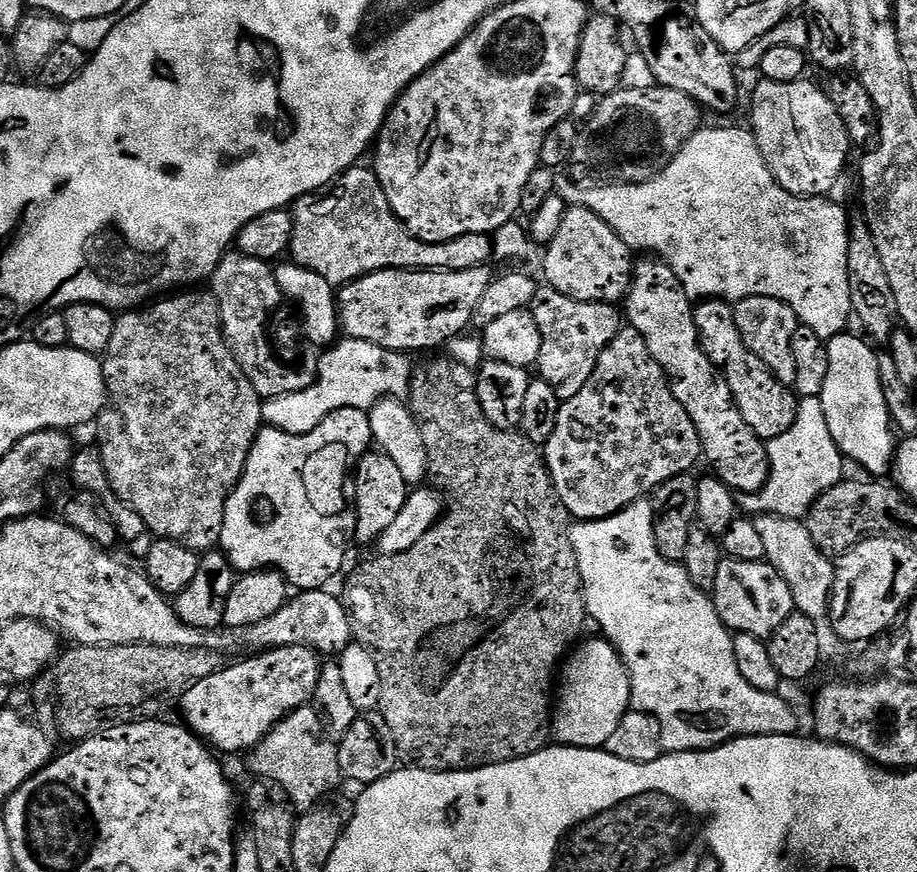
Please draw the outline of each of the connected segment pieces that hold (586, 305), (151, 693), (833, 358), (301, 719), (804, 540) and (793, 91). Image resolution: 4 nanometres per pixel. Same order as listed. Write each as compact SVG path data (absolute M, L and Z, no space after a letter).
M547 286L537 287L532 299L531 314L538 330L542 334L542 350L536 359L535 367L540 368L539 379L554 386L554 394L558 394L561 402L574 398L586 382L590 382L590 374L594 374L594 366L598 366L598 358L606 346L620 333L622 327L622 312L617 305L603 304L602 302L578 302L574 298L566 298L558 290Z
M81 644L79 646L69 647L69 652L61 651L58 659L31 685L32 696L40 704L56 704L56 728L60 731L60 736L67 742L79 742L89 740L91 736L98 736L100 733L117 728L118 726L126 726L133 724L139 720L154 720L161 715L167 704L172 705L182 696L186 694L186 690L190 690L194 686L198 686L198 682L202 682L206 678L210 678L210 674L218 674L225 666L226 660L223 655L209 648L171 648L170 646L150 646L149 644L127 644L126 646L90 646L89 644Z
M841 334L827 341L830 370L826 370L826 386L822 386L819 396L822 410L826 410L826 426L830 426L830 434L840 448L840 452L849 461L861 464L867 475L872 478L884 478L889 475L894 464L894 425L886 410L886 398L882 398L882 382L878 378L877 349L863 335L848 336Z
M312 706L294 710L285 720L277 722L263 742L247 753L246 759L253 777L277 784L300 810L317 807L327 792L334 791L342 784L337 741L328 735L320 715Z
M784 516L755 517L758 534L766 546L764 560L782 574L786 586L790 586L790 594L794 598L795 611L806 614L811 620L820 622L828 615L828 602L832 593L834 580L834 564L825 552L814 546L807 527L800 520L788 520Z
M801 78L794 82L770 82L766 79L759 81L760 85L752 92L752 124L750 131L756 137L758 150L762 158L768 163L772 177L795 196L823 196L840 180L844 167L848 164L848 148L850 141L848 131L834 106L830 102L827 91L816 84L811 84L808 78Z

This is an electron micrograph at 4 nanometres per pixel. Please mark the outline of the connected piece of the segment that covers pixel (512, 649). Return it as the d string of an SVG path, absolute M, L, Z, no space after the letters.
M451 358L443 359L430 361L424 372L417 371L413 375L410 407L428 451L428 476L436 476L435 487L446 497L446 511L429 532L422 534L422 538L410 546L410 550L393 556L377 555L376 560L366 561L349 578L348 589L342 592L342 599L348 617L352 619L355 643L370 650L374 662L378 662L378 674L382 678L378 712L394 734L397 757L405 765L427 772L469 772L526 758L542 751L549 743L548 727L554 708L554 673L569 655L570 646L581 639L579 631L584 616L588 615L588 607L584 604L578 558L570 542L570 517L554 490L541 449L519 430L507 432L495 428L478 402L476 372Z

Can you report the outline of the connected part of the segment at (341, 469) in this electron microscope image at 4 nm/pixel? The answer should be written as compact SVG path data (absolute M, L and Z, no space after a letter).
M343 408L334 414L327 416L322 423L314 426L306 434L290 434L277 428L267 426L261 427L260 433L256 436L254 446L248 455L248 461L244 467L242 478L237 482L235 490L228 495L226 502L226 514L222 522L222 538L219 547L225 556L228 557L233 569L237 573L259 572L261 570L275 570L284 575L293 589L300 592L315 592L323 589L327 580L332 580L344 568L344 559L348 556L348 547L353 547L354 537L356 534L356 514L353 505L350 503L350 496L344 493L344 487L350 484L350 469L359 464L363 456L373 447L374 437L370 430L370 418L368 412L362 408Z

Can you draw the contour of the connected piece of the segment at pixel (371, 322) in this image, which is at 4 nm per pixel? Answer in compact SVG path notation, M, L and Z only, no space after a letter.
M481 266L470 270L442 270L425 272L415 268L387 268L352 280L339 289L336 309L340 311L340 331L347 339L374 342L374 346L391 352L424 352L427 348L443 349L448 341L469 331L478 302L490 287L494 272L491 267Z

